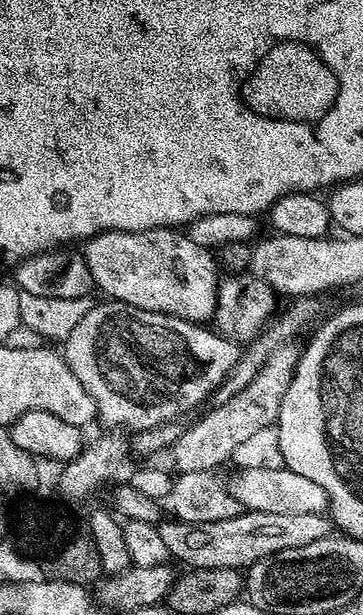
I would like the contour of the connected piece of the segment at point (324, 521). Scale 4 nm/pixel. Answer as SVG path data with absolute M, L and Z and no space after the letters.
M241 511L230 519L218 519L218 523L190 523L164 519L158 525L166 551L173 562L181 561L188 569L205 569L206 567L230 567L247 570L248 566L258 563L258 559L266 559L270 555L278 555L278 551L286 551L294 547L306 547L306 543L314 543L314 539L333 536L334 526L331 516L324 513L281 515L271 511Z

